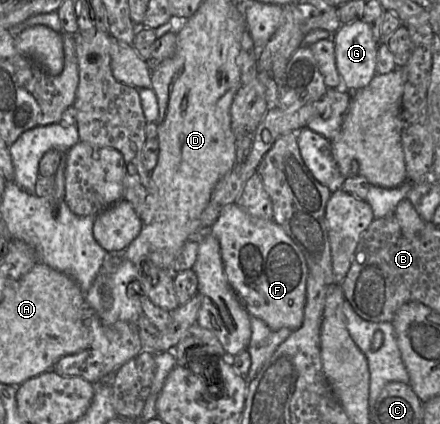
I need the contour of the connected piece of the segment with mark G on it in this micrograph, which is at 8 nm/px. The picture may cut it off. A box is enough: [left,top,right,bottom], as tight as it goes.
[331,19,379,91]

